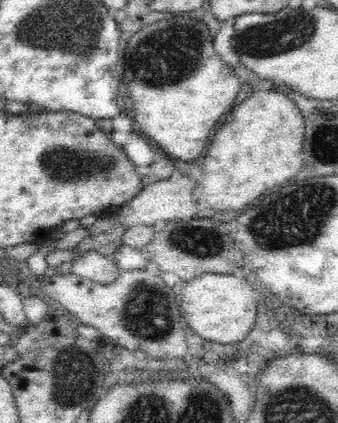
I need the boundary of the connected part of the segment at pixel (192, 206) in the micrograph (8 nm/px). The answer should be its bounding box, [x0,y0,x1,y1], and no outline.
[112,173,201,229]

